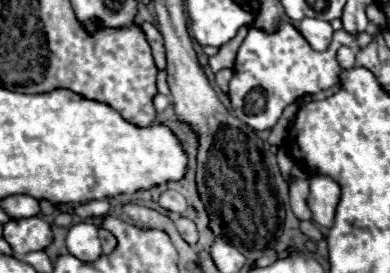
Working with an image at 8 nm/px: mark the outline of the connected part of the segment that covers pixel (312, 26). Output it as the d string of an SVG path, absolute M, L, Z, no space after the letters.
M303 18L299 22L299 32L305 36L305 40L309 42L309 46L313 50L327 50L331 44L331 36L333 36L333 28L329 22L317 20L317 18Z

